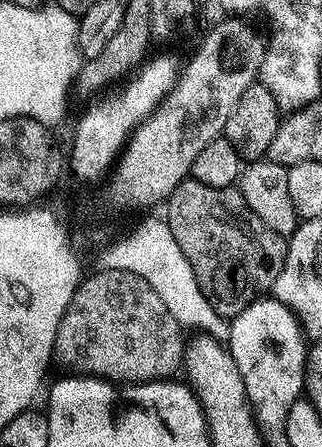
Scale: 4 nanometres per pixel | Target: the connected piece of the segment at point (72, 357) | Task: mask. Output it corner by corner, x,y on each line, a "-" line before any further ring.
105,269
94,273
88,280
87,277
80,279
79,287
61,318
61,326
57,326
54,363
63,368
71,368
67,370
80,376
126,382
128,385
172,379
176,375
174,372
183,368
185,351
185,332
177,318
169,314
165,302
157,298
153,286
149,286
145,278
129,274
129,270

